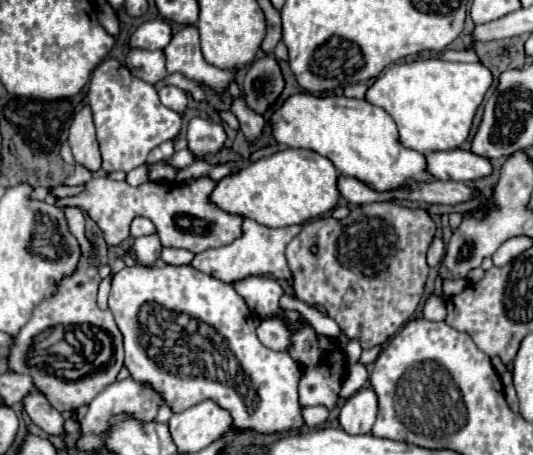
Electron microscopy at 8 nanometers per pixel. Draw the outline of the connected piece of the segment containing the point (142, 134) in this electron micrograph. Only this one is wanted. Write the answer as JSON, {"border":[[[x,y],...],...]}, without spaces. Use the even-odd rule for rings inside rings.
{"border":[[[105,59],[93,71],[87,97],[105,171],[127,173],[137,165],[143,165],[151,149],[175,139],[181,131],[181,115],[161,105],[155,87],[133,77],[117,59]]]}

